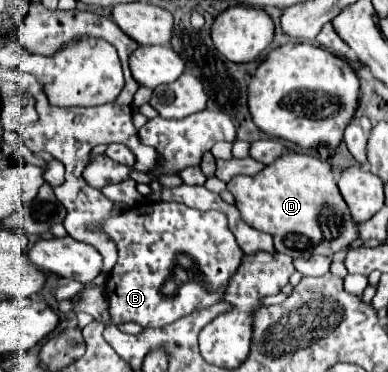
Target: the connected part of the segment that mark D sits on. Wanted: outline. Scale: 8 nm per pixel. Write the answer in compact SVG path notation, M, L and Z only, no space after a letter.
M286 152L272 164L264 166L254 176L244 176L244 174L234 176L228 182L228 190L236 200L236 208L240 210L242 220L252 228L270 234L274 238L274 248L278 248L278 252L286 256L292 258L306 258L316 254L334 256L338 250L346 250L348 244L358 238L358 226L354 224L350 210L338 192L330 164L316 156Z

